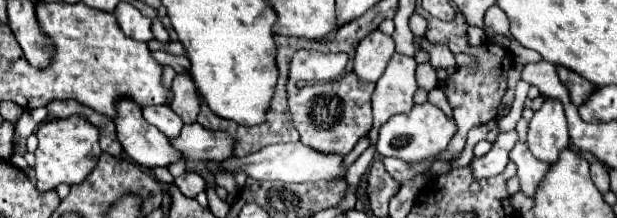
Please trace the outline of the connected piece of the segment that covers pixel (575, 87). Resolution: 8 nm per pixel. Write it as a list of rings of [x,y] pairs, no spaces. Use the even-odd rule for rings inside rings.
[[[559,66],[557,72],[559,72],[561,82],[567,86],[567,90],[569,90],[571,100],[573,100],[575,106],[581,106],[581,104],[589,98],[589,94],[591,94],[593,90],[597,90],[597,86],[593,86],[591,82],[587,82],[587,80],[581,78],[579,74],[573,74],[569,68]]]

